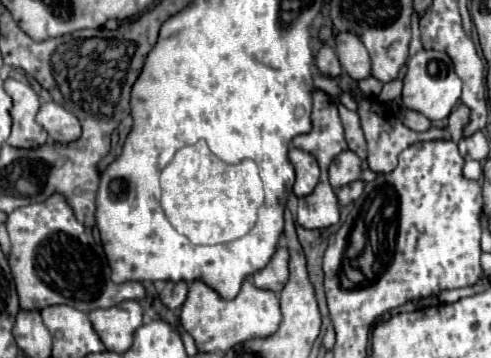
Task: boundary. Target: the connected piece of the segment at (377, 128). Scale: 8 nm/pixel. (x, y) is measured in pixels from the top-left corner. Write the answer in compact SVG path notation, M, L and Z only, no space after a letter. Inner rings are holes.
M365 96L361 102L359 102L359 108L357 108L357 114L361 118L361 128L365 132L365 138L367 138L367 164L373 172L391 172L395 166L397 166L397 156L401 150L405 150L407 146L411 144L417 144L417 142L427 142L427 140L451 140L451 134L447 128L431 128L427 132L413 132L409 130L407 126L401 124L399 118L395 118L383 104L379 104L375 98L369 98Z

